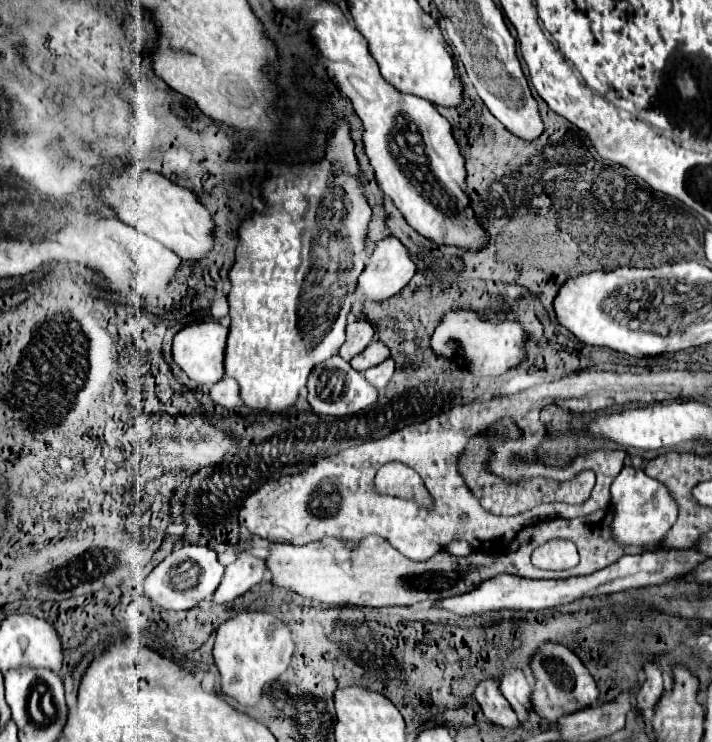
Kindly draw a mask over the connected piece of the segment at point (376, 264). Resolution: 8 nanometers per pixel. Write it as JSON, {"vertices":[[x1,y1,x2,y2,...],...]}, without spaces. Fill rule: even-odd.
{"vertices":[[390,236,376,244,364,272,358,278,358,286,368,300,386,300,400,292,416,274,416,262,398,238]]}

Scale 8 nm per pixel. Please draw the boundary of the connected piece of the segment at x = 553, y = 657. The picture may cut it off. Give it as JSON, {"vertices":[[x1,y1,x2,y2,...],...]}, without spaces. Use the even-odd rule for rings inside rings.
{"vertices":[[542,642,530,658,530,668,536,678,536,684,534,684,534,690,530,696,532,710,538,716,546,718,548,722,556,722,558,718,572,714,578,708,590,706,592,702,598,700,598,688,596,688,590,672,582,664,582,660,564,644]]}

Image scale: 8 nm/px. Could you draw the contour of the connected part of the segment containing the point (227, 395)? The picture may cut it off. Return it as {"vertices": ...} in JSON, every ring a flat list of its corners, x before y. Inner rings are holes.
{"vertices":[[224,376,222,380,218,380,212,390,210,390,210,396,216,404,224,406,224,408,234,408,240,404,240,386,238,382,232,378,232,376]]}

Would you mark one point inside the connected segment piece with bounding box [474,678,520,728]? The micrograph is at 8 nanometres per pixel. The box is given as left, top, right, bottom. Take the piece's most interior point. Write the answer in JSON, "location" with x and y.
{"location":[496,707]}

